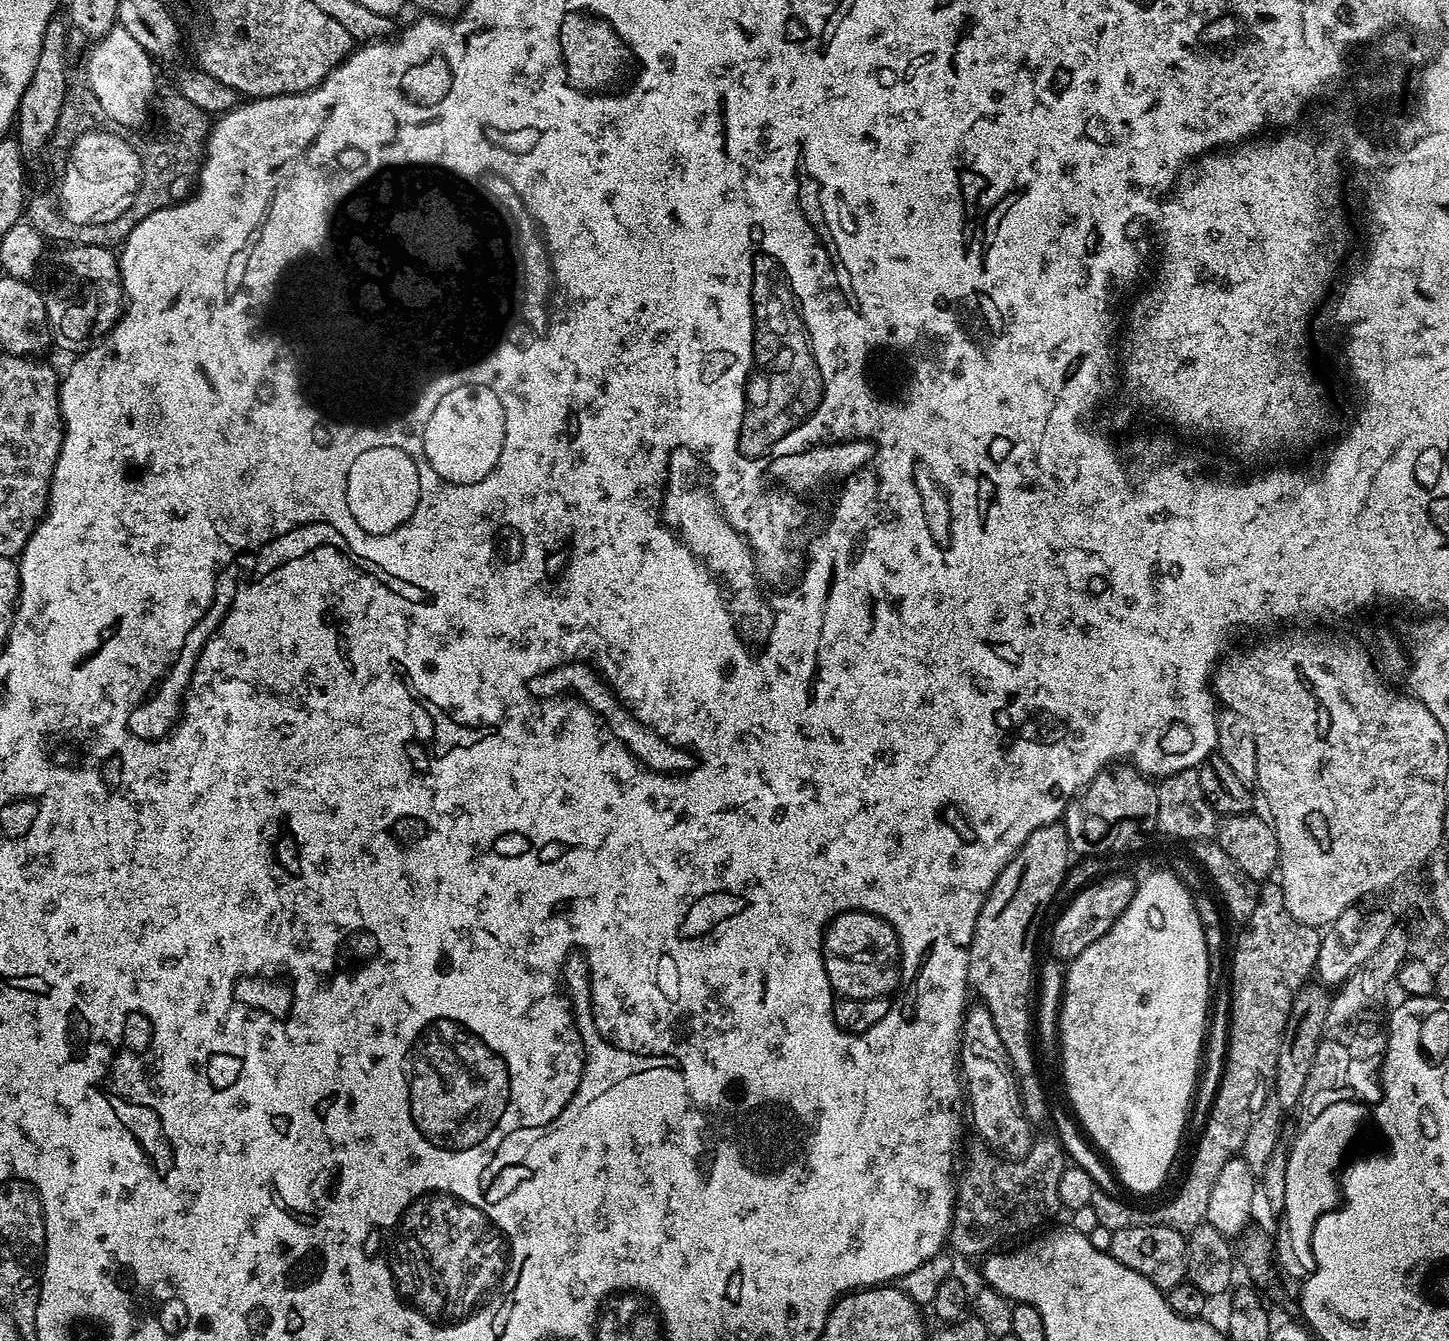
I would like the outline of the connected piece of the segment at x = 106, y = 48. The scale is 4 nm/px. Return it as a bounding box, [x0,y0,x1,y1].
[84,26,156,128]

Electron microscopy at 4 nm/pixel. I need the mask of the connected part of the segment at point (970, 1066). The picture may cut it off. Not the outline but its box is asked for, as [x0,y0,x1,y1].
[960,1004,1032,1160]

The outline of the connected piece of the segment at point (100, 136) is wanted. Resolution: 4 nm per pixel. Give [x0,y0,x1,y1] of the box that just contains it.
[59,130,144,226]

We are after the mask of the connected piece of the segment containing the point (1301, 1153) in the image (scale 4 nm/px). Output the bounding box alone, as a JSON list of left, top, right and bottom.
[1282,1098,1365,1270]

